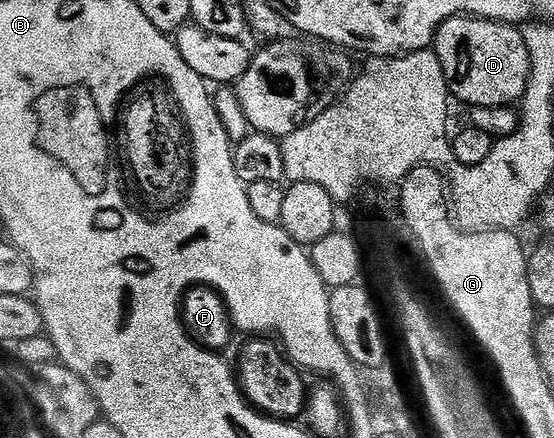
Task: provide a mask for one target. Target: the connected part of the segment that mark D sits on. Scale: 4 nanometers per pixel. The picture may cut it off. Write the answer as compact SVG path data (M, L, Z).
M451 17L437 31L433 42L433 51L441 59L445 71L447 92L452 98L464 101L467 107L484 105L485 107L514 106L522 102L525 87L529 83L531 60L529 47L525 47L522 32L516 26L507 25L504 21L485 21L482 17Z

